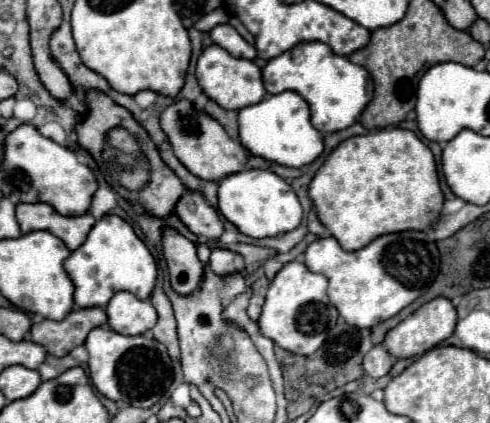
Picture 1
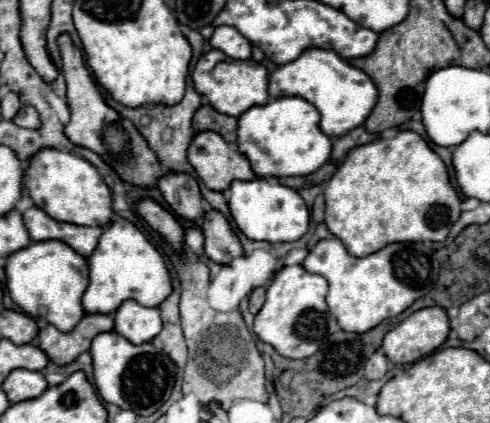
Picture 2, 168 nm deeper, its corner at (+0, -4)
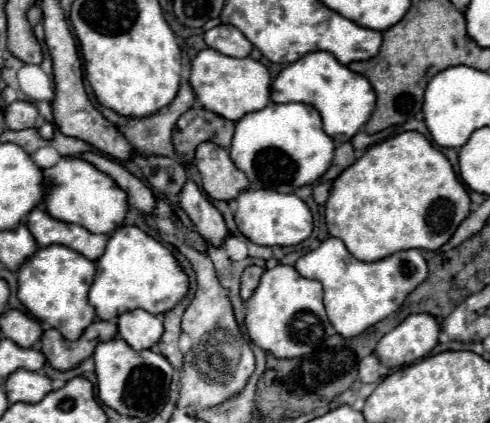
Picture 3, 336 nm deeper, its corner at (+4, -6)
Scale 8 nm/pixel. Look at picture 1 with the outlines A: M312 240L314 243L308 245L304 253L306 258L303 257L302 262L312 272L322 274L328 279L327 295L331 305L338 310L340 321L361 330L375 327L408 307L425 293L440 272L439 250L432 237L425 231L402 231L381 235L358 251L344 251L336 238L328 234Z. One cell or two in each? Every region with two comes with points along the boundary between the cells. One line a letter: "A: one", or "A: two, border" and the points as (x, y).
A: one

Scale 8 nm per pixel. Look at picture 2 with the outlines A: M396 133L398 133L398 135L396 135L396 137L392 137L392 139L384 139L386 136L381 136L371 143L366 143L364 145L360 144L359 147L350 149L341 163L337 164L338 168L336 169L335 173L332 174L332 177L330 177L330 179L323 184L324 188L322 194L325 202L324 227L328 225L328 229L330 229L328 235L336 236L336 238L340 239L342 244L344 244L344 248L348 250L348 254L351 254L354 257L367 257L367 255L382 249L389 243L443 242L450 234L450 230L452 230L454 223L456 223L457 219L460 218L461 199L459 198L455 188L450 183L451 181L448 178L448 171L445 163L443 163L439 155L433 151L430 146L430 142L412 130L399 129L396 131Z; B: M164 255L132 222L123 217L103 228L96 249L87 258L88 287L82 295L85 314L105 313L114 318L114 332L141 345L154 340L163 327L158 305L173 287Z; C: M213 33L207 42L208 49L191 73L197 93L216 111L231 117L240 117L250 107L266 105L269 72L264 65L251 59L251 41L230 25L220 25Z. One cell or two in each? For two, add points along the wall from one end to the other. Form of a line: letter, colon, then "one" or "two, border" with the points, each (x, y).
A: one
B: two, border (157, 307), (144, 306), (136, 300), (127, 298), (113, 311), (113, 314)
C: two, border (208, 47), (218, 48), (232, 58), (250, 58)

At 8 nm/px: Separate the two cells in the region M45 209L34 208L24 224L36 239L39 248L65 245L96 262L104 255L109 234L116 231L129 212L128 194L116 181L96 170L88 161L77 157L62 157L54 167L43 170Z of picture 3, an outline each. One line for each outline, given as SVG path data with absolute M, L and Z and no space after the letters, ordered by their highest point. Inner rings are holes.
M62 157L54 167L43 170L45 210L64 223L81 225L90 233L109 235L116 231L129 212L128 194L117 187L116 181L96 170L88 161L77 157Z
M34 208L24 224L32 233L33 239L36 239L39 248L65 245L94 262L104 255L105 244L109 240L109 235L90 233L81 225L58 221L47 210L40 208Z

